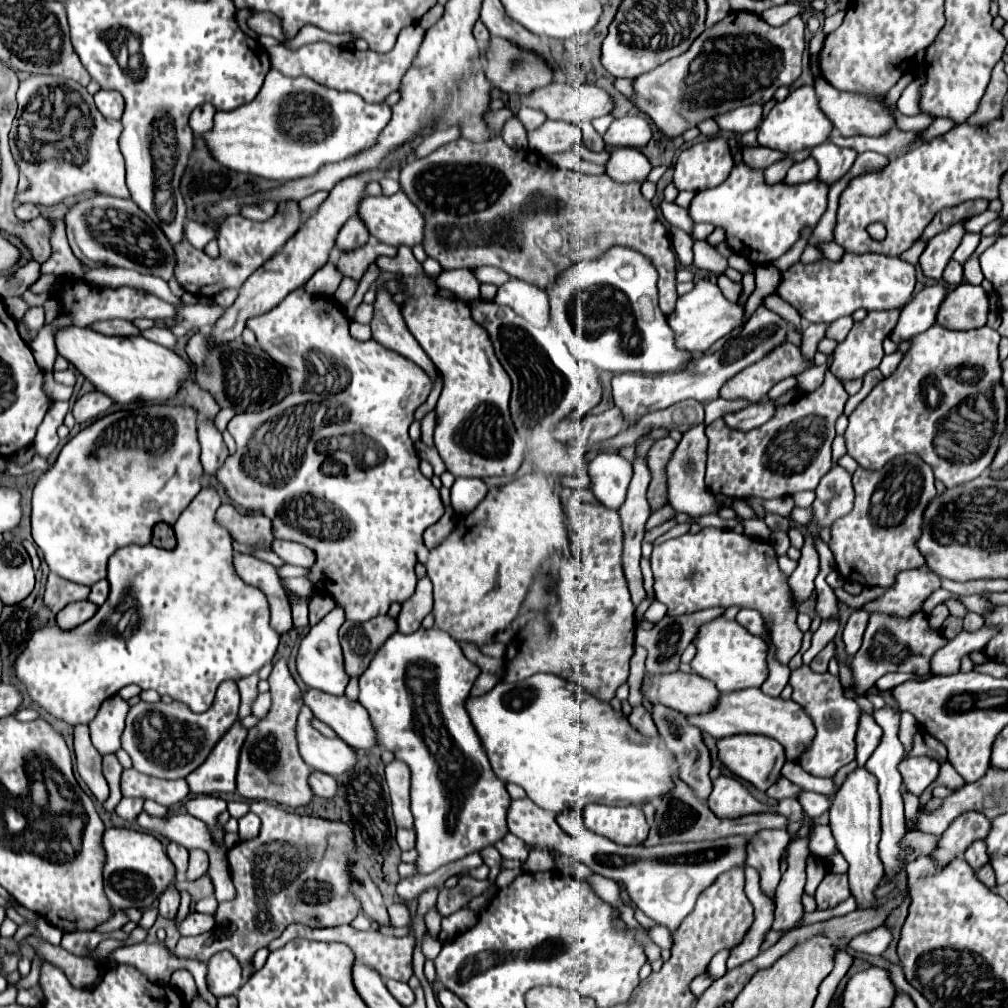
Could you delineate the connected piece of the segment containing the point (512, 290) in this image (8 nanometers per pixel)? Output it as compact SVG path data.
M509 280L499 286L495 302L513 308L519 316L527 318L535 326L549 324L549 296L545 290L521 280Z

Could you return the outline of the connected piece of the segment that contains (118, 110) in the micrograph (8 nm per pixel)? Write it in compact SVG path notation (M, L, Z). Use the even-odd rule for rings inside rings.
M99 90L95 94L95 104L105 118L113 118L113 120L119 120L125 108L123 96L117 90Z

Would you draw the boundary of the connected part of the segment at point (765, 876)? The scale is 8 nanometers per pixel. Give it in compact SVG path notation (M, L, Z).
M761 830L747 838L747 858L745 866L753 866L761 874L763 890L773 896L781 880L779 860L789 844L789 834L785 830Z

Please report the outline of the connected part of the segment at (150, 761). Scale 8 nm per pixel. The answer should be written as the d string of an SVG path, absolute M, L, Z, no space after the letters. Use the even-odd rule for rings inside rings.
M223 682L217 690L215 704L203 714L191 712L181 702L171 704L139 702L131 706L127 714L127 726L121 736L123 750L131 756L133 768L141 774L165 780L185 778L189 772L193 772L197 766L205 762L213 746L235 722L237 712L239 712L239 690L235 682Z

